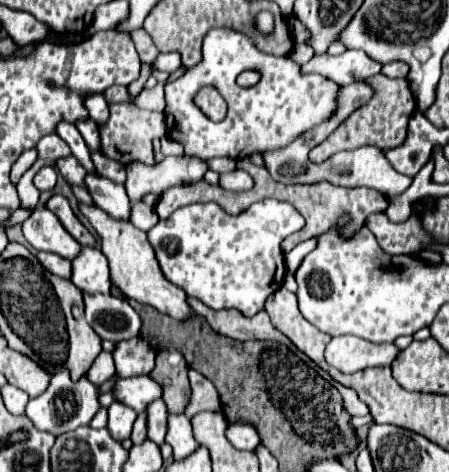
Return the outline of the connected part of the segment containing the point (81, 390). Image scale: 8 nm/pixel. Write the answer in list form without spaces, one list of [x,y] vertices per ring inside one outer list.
[[[59,372],[51,378],[49,382],[49,388],[37,396],[37,398],[31,398],[29,404],[27,404],[27,410],[25,410],[25,416],[35,424],[37,430],[43,430],[43,432],[49,432],[53,436],[61,436],[65,432],[71,432],[73,428],[79,428],[79,426],[87,426],[91,422],[91,418],[97,414],[99,410],[99,394],[97,394],[97,386],[93,386],[87,376],[83,376],[81,380],[73,382],[69,378],[69,372]]]

